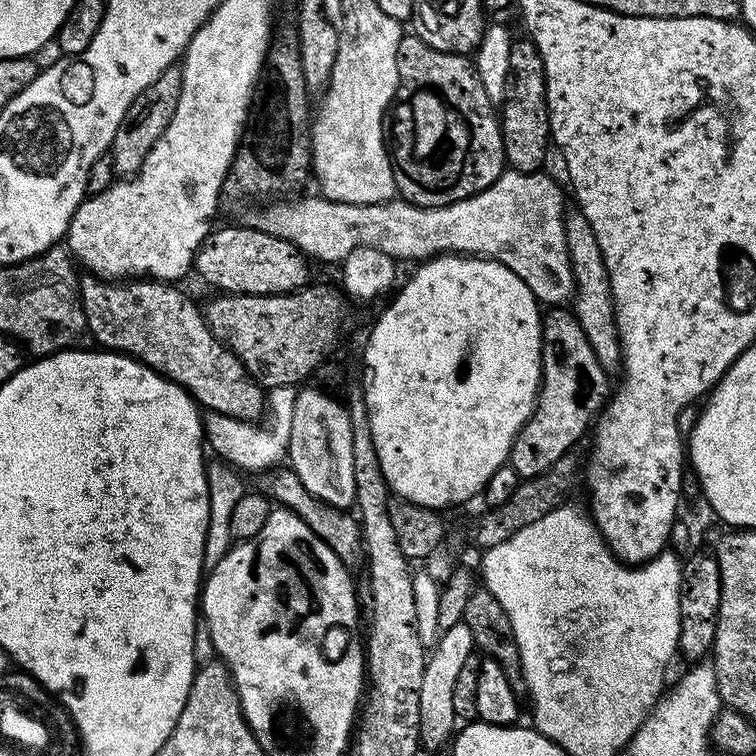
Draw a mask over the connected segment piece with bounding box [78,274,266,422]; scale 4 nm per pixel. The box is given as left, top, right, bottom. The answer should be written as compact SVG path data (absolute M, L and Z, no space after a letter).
M86 274L79 279L78 287L89 335L99 343L99 347L131 356L132 359L154 369L160 376L174 381L191 394L201 409L236 417L239 420L259 421L259 416L264 412L265 389L248 375L238 357L208 329L201 305L194 304L188 295L177 289L177 285L151 278L129 282L101 280L99 277Z

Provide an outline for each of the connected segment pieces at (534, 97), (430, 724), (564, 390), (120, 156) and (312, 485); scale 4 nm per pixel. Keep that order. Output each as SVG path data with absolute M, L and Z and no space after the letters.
M513 39L510 46L510 68L506 77L505 98L498 108L504 158L513 172L539 172L550 149L550 122L544 63L531 39Z
M456 622L443 629L437 636L435 644L431 645L430 655L424 662L422 674L422 690L418 690L418 714L420 715L420 743L425 749L440 748L453 739L458 728L458 721L454 714L454 681L462 666L473 659L477 651L474 634L470 626Z
M552 306L543 313L540 321L542 326L542 350L540 351L540 390L536 394L536 407L532 416L522 426L522 430L514 438L512 449L508 455L508 463L521 477L527 478L550 470L550 466L571 453L575 444L593 427L594 421L600 414L610 396L608 388L609 373L602 370L598 358L594 358L594 350L590 350L590 341L578 326L576 313L564 306Z
M173 66L160 75L149 88L130 102L130 110L126 110L126 118L122 126L118 126L118 134L114 134L110 155L112 171L124 178L131 178L146 162L146 154L154 150L154 142L162 138L166 126L170 126L170 118L174 118L174 110L178 110L178 98L182 98L182 71Z
M306 388L300 391L290 412L288 464L298 474L302 486L320 501L341 510L355 505L357 482L354 477L353 428L347 407L328 396L323 389Z

